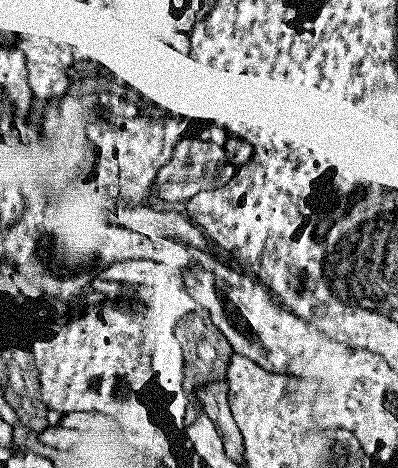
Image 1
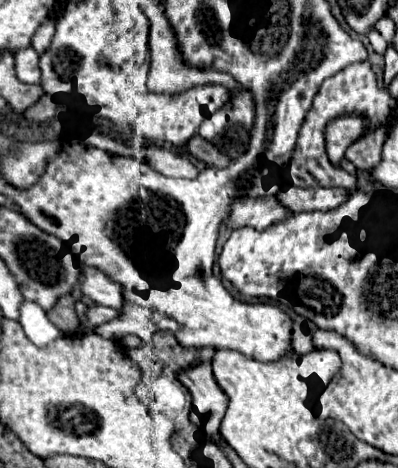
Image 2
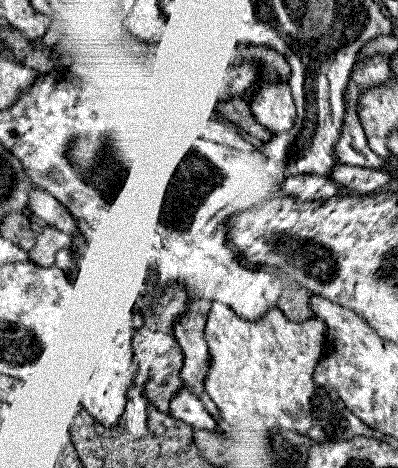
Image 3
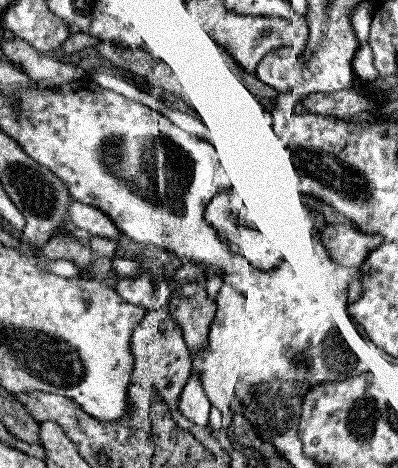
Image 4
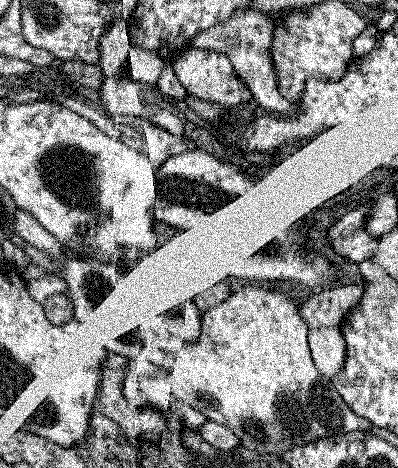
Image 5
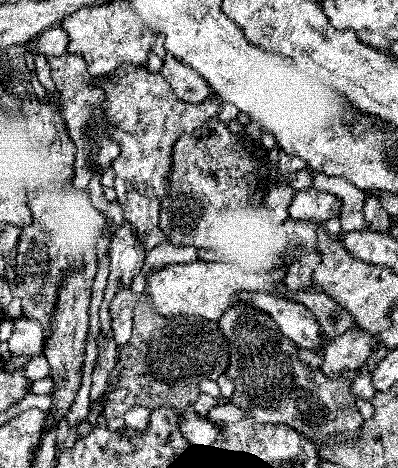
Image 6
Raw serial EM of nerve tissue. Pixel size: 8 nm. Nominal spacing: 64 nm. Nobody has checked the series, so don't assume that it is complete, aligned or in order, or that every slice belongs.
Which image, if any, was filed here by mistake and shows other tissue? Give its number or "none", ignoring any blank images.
6

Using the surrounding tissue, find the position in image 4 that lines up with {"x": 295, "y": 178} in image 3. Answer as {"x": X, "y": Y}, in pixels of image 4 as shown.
{"x": 304, "y": 96}

